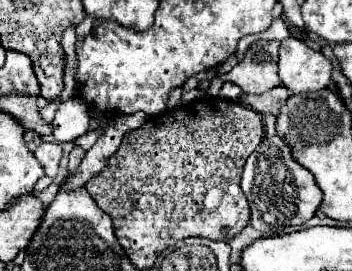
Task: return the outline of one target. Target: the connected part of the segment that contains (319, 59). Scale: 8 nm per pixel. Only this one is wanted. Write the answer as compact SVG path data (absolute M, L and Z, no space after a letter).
M288 37L280 45L278 75L290 93L322 91L330 83L332 63L320 51L312 51L300 39Z

